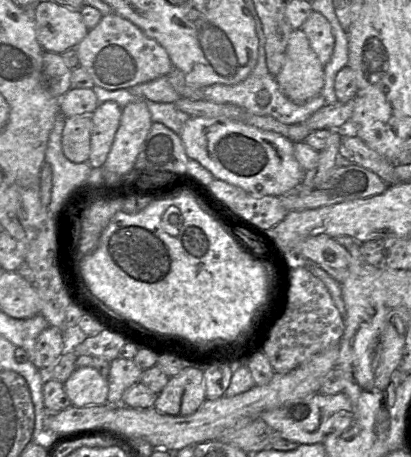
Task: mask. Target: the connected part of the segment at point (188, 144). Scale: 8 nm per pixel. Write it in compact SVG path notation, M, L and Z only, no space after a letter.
M191 117L183 125L179 137L189 159L199 162L215 179L239 187L255 197L280 197L299 186L305 175L305 171L294 157L294 143L274 132L263 131L224 117Z

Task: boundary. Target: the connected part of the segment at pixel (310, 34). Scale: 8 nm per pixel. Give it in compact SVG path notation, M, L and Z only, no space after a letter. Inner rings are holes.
M312 11L300 29L306 34L311 48L325 66L332 56L335 45L329 21L321 13Z

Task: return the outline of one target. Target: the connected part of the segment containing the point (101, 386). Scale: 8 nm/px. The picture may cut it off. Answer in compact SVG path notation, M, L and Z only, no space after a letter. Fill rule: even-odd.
M93 367L77 368L63 384L73 406L85 407L107 403L108 379Z

